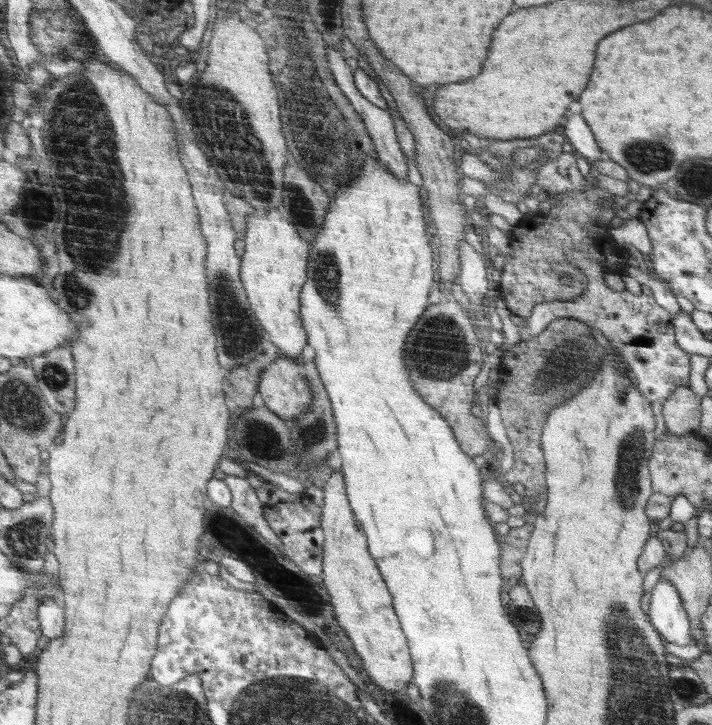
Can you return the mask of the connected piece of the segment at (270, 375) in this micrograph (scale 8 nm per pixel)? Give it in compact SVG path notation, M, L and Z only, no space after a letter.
M281 355L260 373L258 394L266 408L285 420L289 429L312 403L312 389L304 376L301 361Z

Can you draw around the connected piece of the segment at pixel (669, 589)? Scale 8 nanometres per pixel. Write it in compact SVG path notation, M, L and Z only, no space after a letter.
M660 578L651 592L649 609L651 621L666 642L678 646L690 645L691 621L679 591L669 580Z

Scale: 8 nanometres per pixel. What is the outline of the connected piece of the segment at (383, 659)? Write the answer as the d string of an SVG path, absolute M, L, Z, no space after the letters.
M333 469L330 478L321 484L324 492L321 529L324 535L323 573L319 580L332 598L333 612L337 623L345 630L352 646L362 659L363 671L370 677L372 685L390 692L400 692L412 678L412 660L408 643L399 618L392 608L392 598L380 572L378 562L368 554L366 537L356 528L356 518L346 500L344 481L340 469Z

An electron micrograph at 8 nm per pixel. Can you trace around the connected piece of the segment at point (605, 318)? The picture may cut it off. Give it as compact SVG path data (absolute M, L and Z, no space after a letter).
M569 250L566 256L570 263L586 274L589 280L587 289L576 300L537 304L526 318L526 327L519 327L521 340L532 340L553 320L562 317L576 318L580 322L587 323L591 328L598 329L618 350L618 354L628 364L637 387L647 401L664 404L678 387L688 387L691 354L684 352L678 346L672 326L673 316L652 296L644 293L636 295L626 289L621 292L610 289L603 281L604 268L591 258L591 253Z

